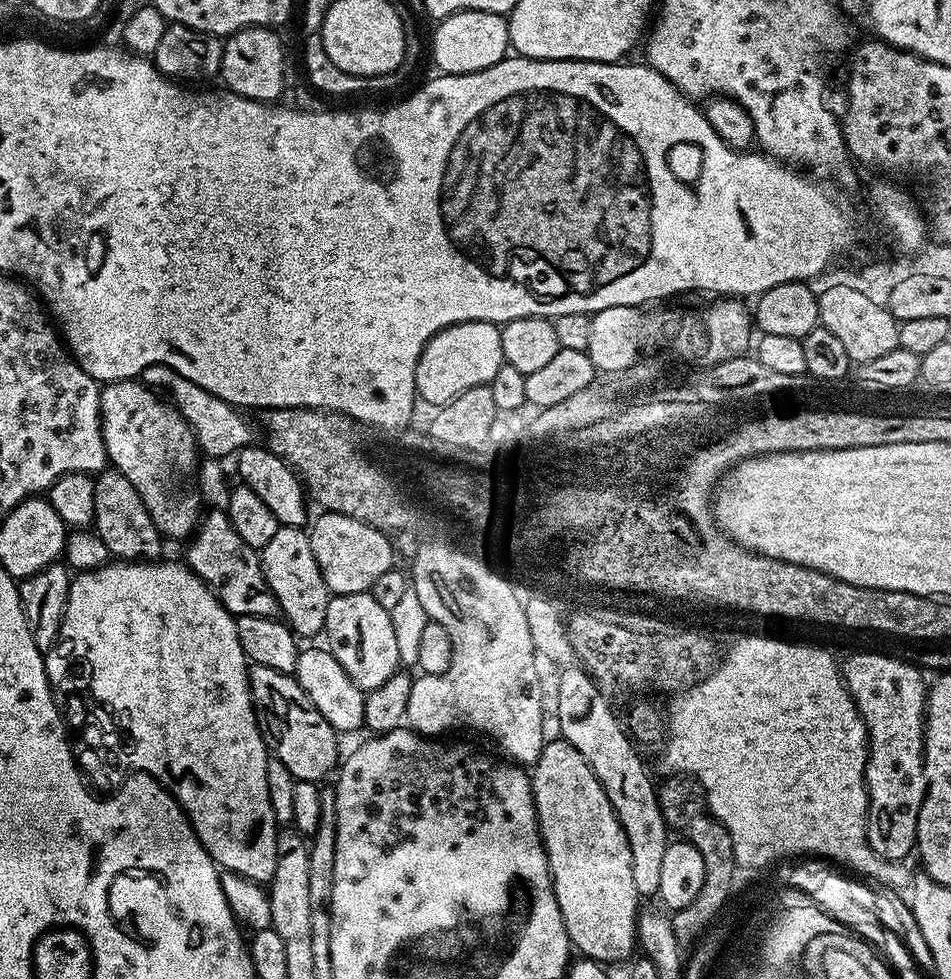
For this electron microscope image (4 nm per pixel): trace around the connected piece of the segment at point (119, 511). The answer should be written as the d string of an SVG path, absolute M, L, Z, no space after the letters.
M108 466L94 479L94 531L102 542L106 542L109 557L116 560L134 560L137 562L156 562L161 559L160 531L154 526L138 490L130 486L126 474L117 468Z

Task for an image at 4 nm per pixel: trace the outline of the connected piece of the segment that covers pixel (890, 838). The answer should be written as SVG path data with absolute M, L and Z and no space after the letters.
M856 652L848 661L843 661L842 675L848 693L856 703L856 708L862 714L864 725L868 731L868 761L864 767L864 781L868 787L868 844L883 860L903 861L903 856L913 855L916 846L916 831L918 830L918 810L922 810L924 795L928 789L928 779L924 773L924 713L926 711L926 680L920 677L921 669L899 660L896 656L887 656L884 652Z

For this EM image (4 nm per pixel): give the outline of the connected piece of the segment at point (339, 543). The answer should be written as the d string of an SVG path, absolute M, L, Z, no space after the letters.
M324 510L319 515L311 521L307 533L310 550L314 550L314 559L318 561L318 570L322 570L329 593L341 596L375 589L375 584L392 568L393 541L378 529L346 514Z

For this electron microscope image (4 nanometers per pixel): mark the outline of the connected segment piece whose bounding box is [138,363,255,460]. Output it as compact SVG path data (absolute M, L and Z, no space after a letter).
M155 363L153 366L146 366L138 378L148 387L156 390L165 387L170 392L173 407L178 409L187 424L191 426L197 447L207 457L222 460L255 443L253 428L241 417L243 415L233 405L210 394L209 391L202 390L196 383L190 382L188 378L183 378L172 367Z

